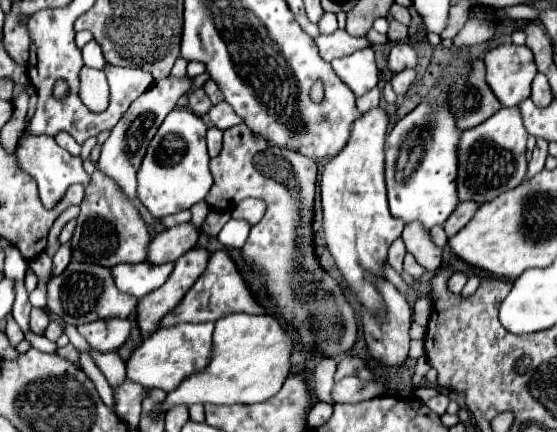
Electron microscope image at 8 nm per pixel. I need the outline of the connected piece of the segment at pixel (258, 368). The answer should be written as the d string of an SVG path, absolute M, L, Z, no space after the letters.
M230 314L216 322L214 354L206 370L188 376L180 388L168 392L162 410L174 404L256 404L272 398L290 376L294 340L276 316Z

